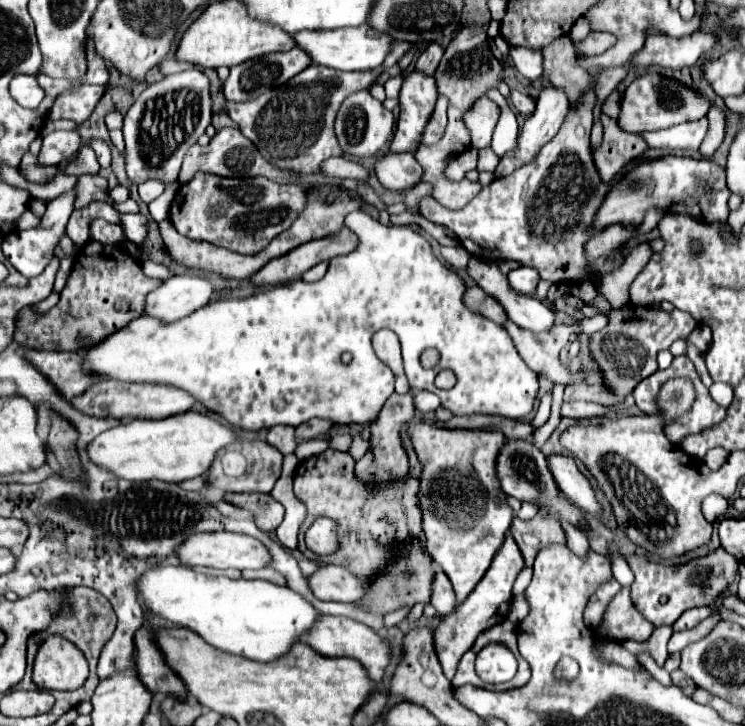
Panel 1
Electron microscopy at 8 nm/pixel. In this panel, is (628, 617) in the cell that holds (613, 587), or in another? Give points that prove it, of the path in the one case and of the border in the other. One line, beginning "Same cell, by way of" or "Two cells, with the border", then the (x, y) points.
Two cells, with the border (596, 632), (603, 618), (603, 614), (605, 614), (611, 600), (621, 591), (622, 588)

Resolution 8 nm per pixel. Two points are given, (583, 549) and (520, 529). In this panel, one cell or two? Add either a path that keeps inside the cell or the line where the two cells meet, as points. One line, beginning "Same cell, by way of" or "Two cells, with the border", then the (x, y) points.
Two cells, with the border (558, 519), (558, 521), (561, 523), (561, 526), (563, 527), (563, 530), (565, 531), (567, 537), (567, 545)

